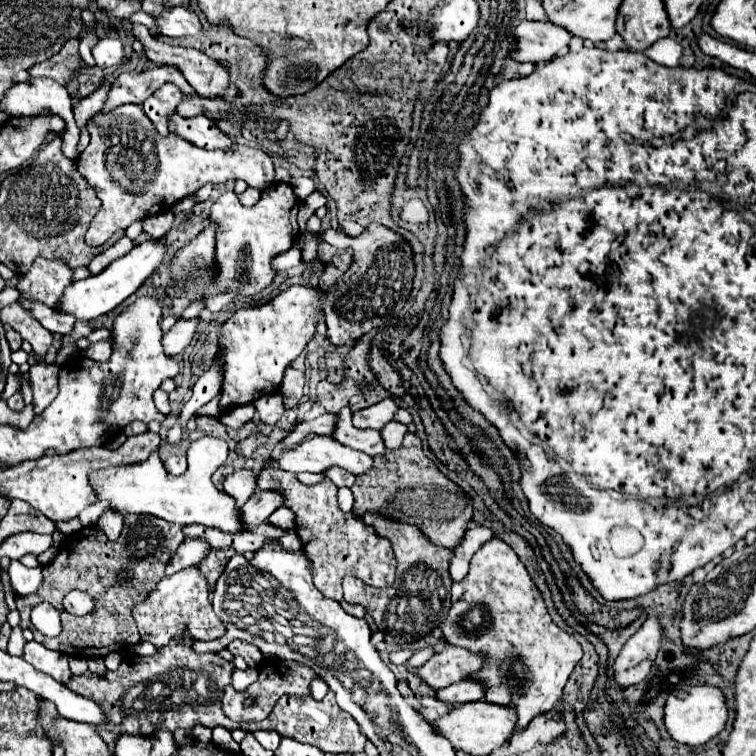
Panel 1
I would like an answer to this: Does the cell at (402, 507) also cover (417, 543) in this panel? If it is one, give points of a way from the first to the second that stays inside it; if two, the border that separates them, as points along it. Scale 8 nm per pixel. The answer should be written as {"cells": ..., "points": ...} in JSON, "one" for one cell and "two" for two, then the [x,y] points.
{"cells":"two","points":[[363,518],[371,512],[399,523],[415,525],[427,536],[427,539],[433,545],[442,548],[452,548]]}

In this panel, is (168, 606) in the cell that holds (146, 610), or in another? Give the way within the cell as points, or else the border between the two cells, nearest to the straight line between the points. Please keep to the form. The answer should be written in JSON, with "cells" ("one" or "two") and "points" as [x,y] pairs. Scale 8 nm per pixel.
{"cells":"one","points":[[157,610]]}

